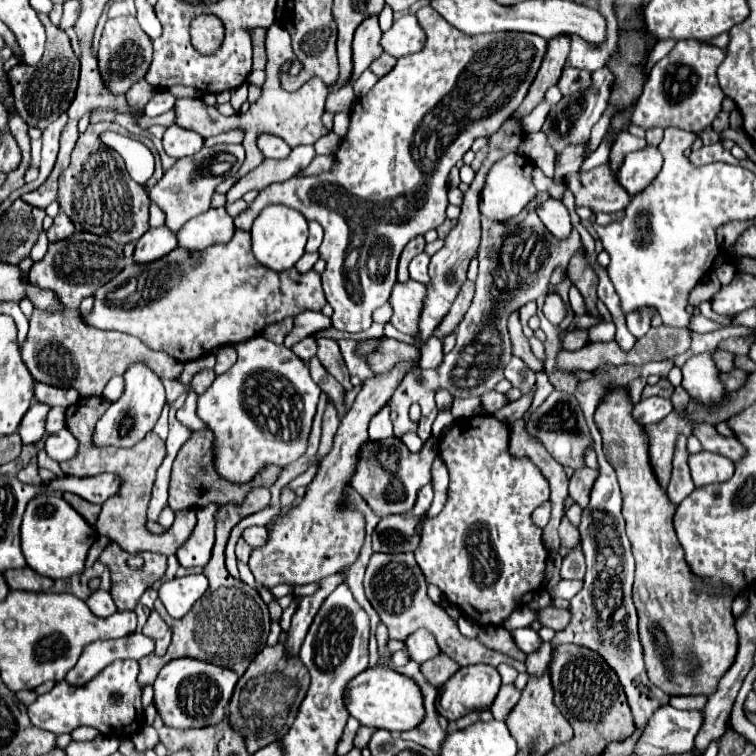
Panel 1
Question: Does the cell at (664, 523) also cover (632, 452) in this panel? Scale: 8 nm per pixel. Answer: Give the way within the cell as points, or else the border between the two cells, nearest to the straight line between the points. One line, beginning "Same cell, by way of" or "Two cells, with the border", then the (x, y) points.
Same cell, by way of (633, 461)

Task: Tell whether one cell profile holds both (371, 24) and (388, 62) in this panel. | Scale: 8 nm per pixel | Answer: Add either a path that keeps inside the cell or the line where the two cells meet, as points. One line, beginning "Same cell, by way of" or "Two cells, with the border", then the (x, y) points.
Two cells, with the border (369, 69), (370, 64), (383, 53)

